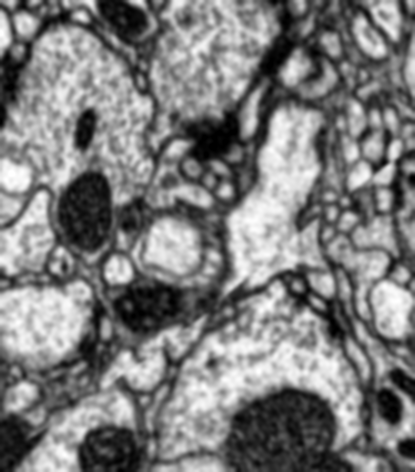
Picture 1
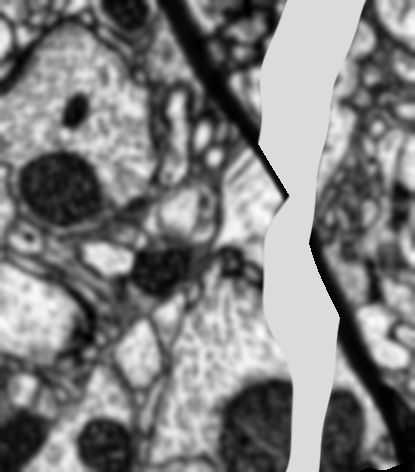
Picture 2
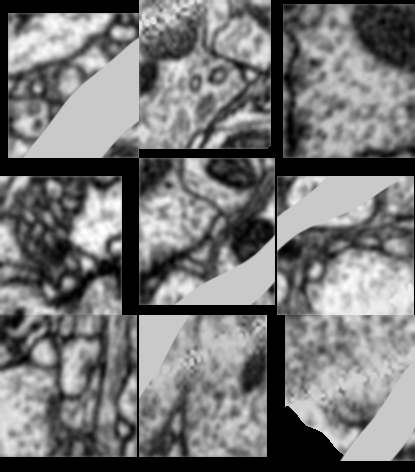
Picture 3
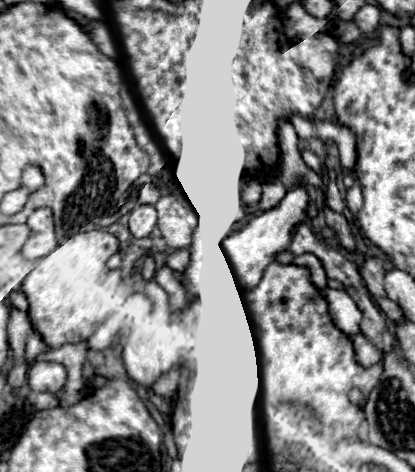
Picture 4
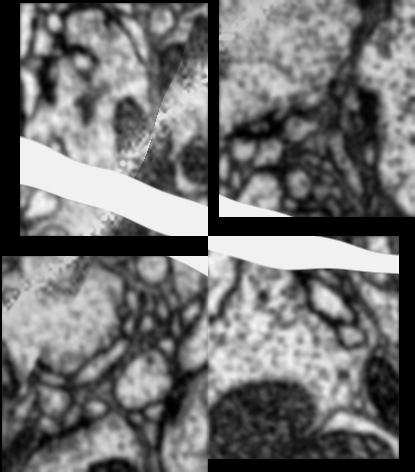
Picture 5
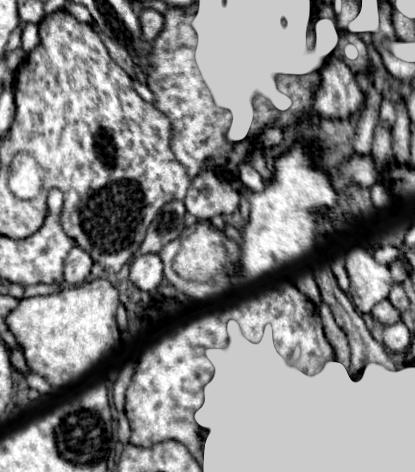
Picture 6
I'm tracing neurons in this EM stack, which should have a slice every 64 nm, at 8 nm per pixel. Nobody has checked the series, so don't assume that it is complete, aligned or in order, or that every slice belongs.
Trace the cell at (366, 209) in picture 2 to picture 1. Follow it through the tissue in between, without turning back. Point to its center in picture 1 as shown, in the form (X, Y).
(386, 199)

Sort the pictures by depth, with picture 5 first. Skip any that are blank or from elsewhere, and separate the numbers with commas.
5, 4, 3, 6, 1, 2

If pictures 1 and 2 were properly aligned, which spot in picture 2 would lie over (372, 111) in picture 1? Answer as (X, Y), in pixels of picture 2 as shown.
(394, 120)

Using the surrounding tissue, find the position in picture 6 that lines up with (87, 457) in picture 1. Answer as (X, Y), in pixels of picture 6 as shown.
(60, 439)

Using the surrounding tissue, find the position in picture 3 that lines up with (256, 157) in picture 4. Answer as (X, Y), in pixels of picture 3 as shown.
(112, 279)

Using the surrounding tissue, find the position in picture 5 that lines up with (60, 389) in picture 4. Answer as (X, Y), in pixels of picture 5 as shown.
(62, 413)

